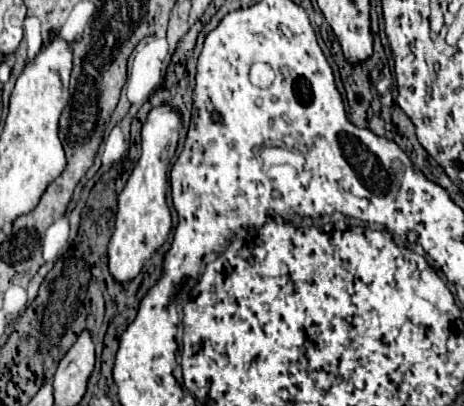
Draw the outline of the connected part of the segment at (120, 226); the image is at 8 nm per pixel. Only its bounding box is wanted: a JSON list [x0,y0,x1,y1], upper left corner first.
[109,102,181,280]

